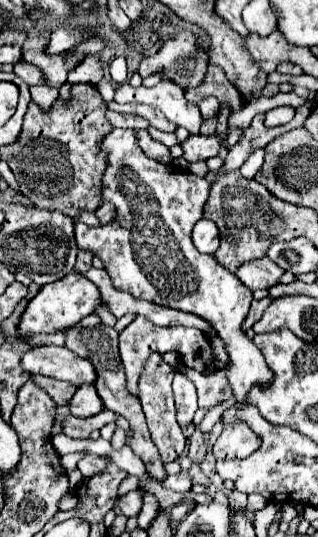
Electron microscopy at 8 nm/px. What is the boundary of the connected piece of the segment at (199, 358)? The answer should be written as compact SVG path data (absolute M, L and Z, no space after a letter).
M136 317L122 333L120 333L120 357L124 363L124 373L126 373L126 387L132 395L140 397L138 381L144 371L146 361L150 359L152 353L168 353L174 351L180 355L182 363L194 371L200 371L202 375L214 375L218 371L218 363L210 345L210 339L200 331L200 329L188 329L188 327L158 327L146 317Z

